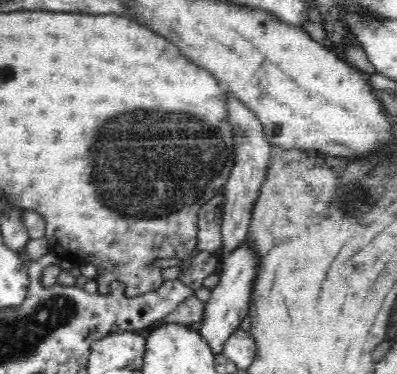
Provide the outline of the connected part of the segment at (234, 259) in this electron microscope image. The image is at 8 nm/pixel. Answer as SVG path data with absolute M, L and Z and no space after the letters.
M243 241L235 251L231 251L227 257L223 256L219 265L219 283L211 290L209 301L205 307L205 317L202 317L199 333L208 341L214 354L222 353L227 339L241 325L241 319L245 319L250 311L252 286L256 280L256 256L248 242Z

